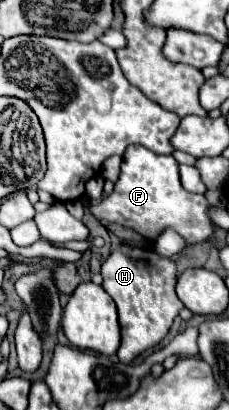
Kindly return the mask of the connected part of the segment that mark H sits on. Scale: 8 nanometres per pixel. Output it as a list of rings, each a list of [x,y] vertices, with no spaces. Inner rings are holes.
[[[123,243],[111,251],[101,267],[101,275],[103,289],[113,297],[119,311],[121,347],[117,357],[123,363],[131,363],[137,355],[155,347],[167,335],[173,319],[183,309],[183,303],[175,295],[177,265],[149,247],[131,247]]]

